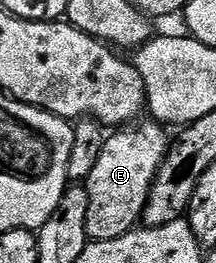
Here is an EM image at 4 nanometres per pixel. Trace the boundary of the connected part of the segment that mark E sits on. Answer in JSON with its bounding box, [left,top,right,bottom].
[84,119,171,241]

